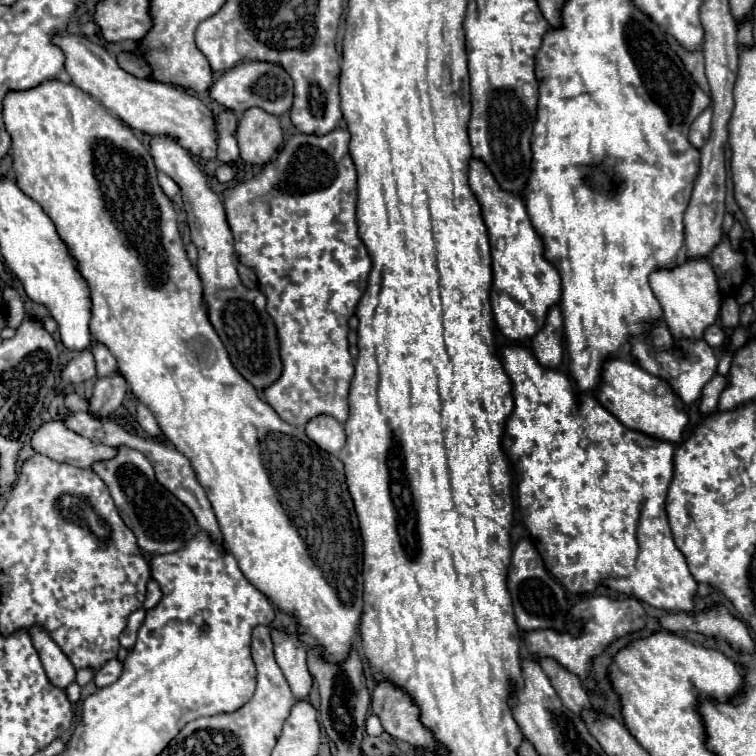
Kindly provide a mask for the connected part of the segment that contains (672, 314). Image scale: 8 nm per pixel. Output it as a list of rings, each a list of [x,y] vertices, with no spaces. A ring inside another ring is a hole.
[[[708,259],[684,261],[676,269],[656,271],[650,277],[650,287],[662,305],[664,321],[674,339],[702,339],[704,331],[716,323],[720,311],[720,293]]]

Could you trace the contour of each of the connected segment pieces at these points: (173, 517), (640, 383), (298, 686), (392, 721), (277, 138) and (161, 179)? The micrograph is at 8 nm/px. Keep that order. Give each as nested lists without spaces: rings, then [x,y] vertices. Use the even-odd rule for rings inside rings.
[[[118,447],[118,449],[120,453],[112,461],[100,461],[100,465],[94,465],[92,469],[110,489],[118,513],[122,521],[134,531],[140,549],[152,555],[154,553],[160,555],[184,547],[200,531],[190,509],[156,481],[150,461],[140,451],[130,447]]]
[[[610,359],[604,365],[604,375],[600,381],[600,391],[594,393],[600,399],[600,405],[608,409],[620,423],[624,423],[632,431],[640,431],[652,439],[680,443],[684,435],[684,427],[688,423],[688,413],[676,405],[678,397],[668,381],[646,373],[634,361]]]
[[[272,631],[276,663],[280,665],[296,701],[308,701],[312,689],[312,675],[306,667],[308,647],[300,643],[296,635],[284,635],[282,631]]]
[[[380,681],[372,693],[372,713],[382,721],[384,731],[392,737],[444,755],[444,749],[434,741],[432,733],[420,725],[420,711],[412,705],[412,699],[404,689],[396,689],[394,685],[388,685],[388,681]]]
[[[250,107],[242,113],[236,137],[240,157],[250,165],[268,163],[284,141],[278,117],[260,107]]]
[[[158,173],[158,183],[160,183],[160,187],[162,187],[162,191],[172,199],[180,189],[178,189],[178,185],[168,177],[168,175],[164,175],[164,173]]]

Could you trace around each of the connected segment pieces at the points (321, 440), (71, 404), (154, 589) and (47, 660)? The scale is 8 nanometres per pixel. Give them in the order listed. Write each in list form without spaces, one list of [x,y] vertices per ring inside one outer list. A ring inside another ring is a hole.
[[[320,415],[314,417],[304,431],[308,433],[308,437],[326,453],[338,453],[344,443],[346,443],[346,433],[344,433],[344,425],[340,425],[334,417],[328,415]]]
[[[68,393],[64,397],[64,401],[66,401],[68,409],[84,409],[84,411],[88,411],[88,401],[82,399],[78,393]]]
[[[150,579],[146,587],[148,587],[148,591],[146,591],[144,609],[154,609],[160,603],[160,599],[162,599],[162,589],[160,589],[160,585],[154,579]]]
[[[32,627],[30,637],[32,637],[32,643],[34,643],[34,647],[36,647],[38,655],[40,655],[40,661],[44,665],[44,671],[46,671],[50,683],[54,687],[58,687],[58,689],[66,689],[76,677],[76,669],[72,667],[68,657],[48,637],[48,633],[42,631],[40,627]]]

